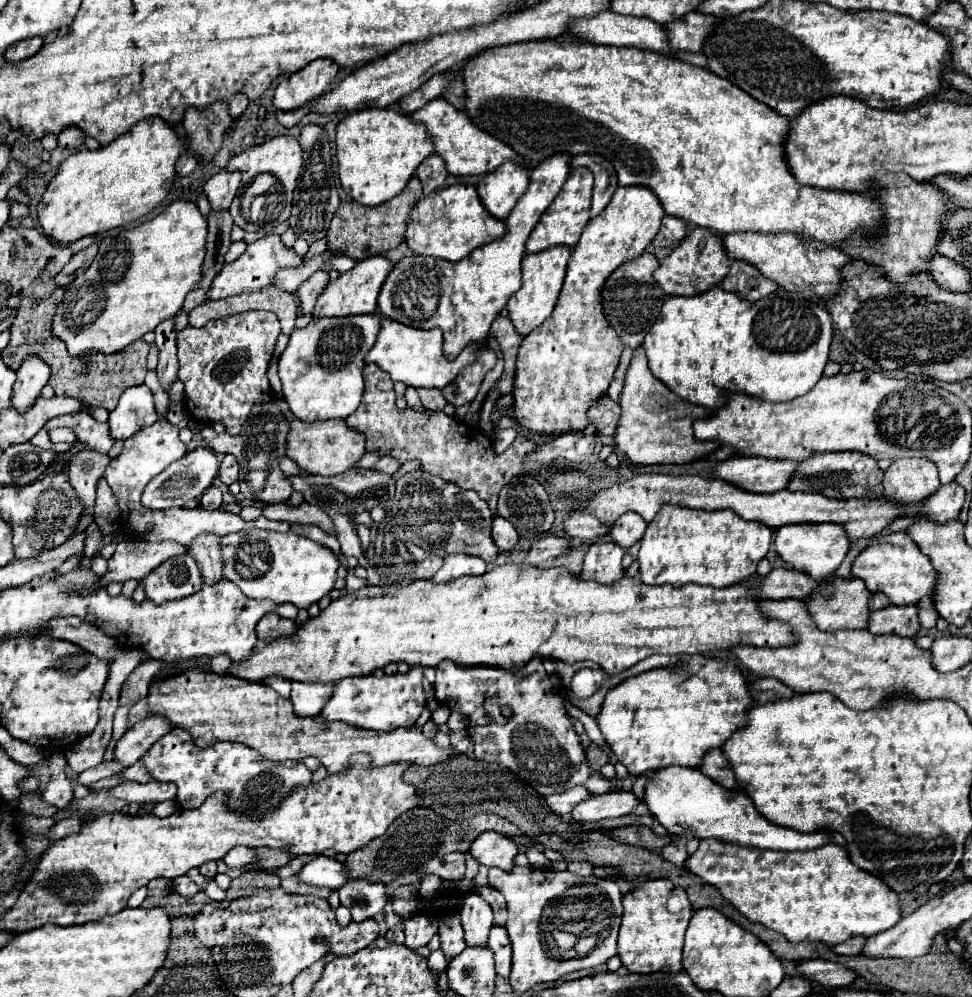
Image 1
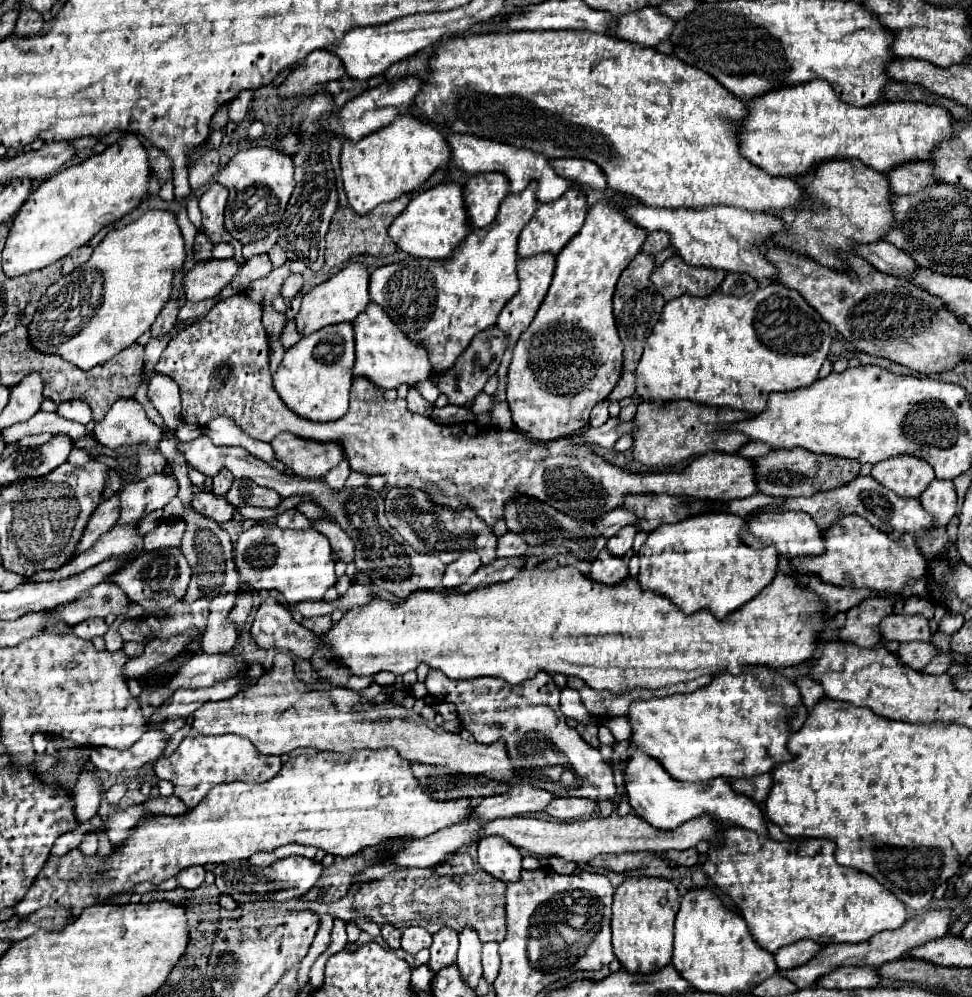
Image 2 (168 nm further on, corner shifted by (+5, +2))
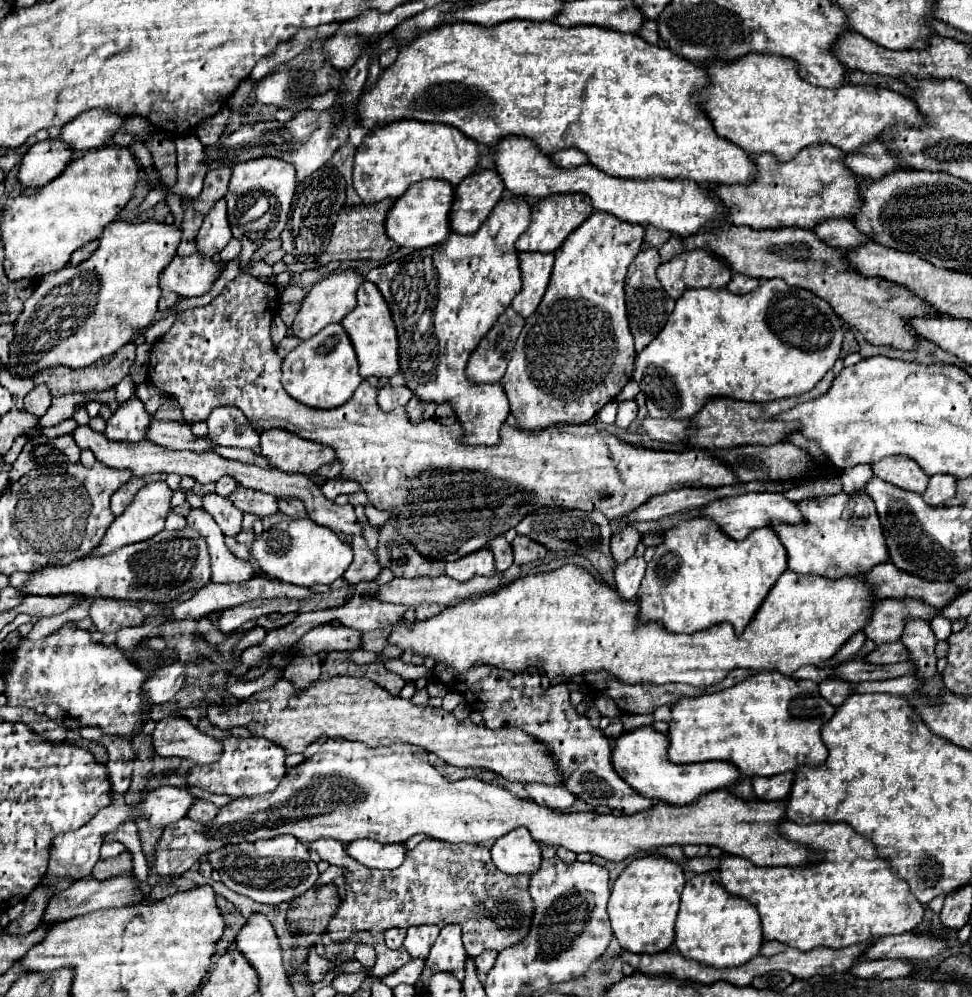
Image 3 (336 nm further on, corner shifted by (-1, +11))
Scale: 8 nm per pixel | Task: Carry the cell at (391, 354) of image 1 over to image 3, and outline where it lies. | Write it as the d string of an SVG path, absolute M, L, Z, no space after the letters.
M365 281L359 291L357 291L357 307L341 321L345 331L349 333L349 339L355 347L357 361L359 361L359 373L363 379L375 375L375 377L393 377L399 373L399 339L397 339L397 329L391 317L391 311L381 297L381 291Z

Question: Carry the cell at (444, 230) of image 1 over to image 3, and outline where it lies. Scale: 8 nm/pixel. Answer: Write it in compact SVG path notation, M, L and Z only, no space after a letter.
M421 181L413 185L405 195L401 195L393 209L387 215L385 229L387 235L401 247L409 249L425 249L441 245L451 235L451 223L449 213L455 199L455 187L445 181Z

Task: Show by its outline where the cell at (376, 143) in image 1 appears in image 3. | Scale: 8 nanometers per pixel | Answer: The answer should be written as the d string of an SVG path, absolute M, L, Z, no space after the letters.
M401 119L389 125L377 125L363 137L361 147L355 153L353 185L361 201L371 205L387 197L397 199L405 195L411 185L423 179L441 179L449 181L451 185L459 185L467 175L473 173L477 161L477 143L471 137L465 137L465 133L459 129L441 123Z

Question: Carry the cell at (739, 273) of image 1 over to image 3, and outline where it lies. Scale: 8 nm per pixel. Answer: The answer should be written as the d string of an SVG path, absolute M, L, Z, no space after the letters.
M735 273L735 275L731 277L729 285L727 285L727 289L729 289L731 293L737 293L737 295L749 293L749 291L753 291L753 289L757 289L757 287L759 287L759 279L747 277L747 275L739 275L739 273Z

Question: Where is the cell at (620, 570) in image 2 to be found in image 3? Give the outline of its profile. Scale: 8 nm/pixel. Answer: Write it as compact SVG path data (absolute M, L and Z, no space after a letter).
M629 557L629 561L623 561L621 565L615 567L615 587L623 599L635 599L643 573L645 573L647 563L643 557Z

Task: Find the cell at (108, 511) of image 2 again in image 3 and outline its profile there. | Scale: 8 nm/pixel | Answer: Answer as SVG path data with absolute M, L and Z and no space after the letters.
M147 475L147 477L131 477L131 481L127 481L117 493L113 493L111 497L111 509L113 509L113 515L121 515L123 509L129 505L129 501L133 499L133 495L145 485L145 483L151 483L151 481L165 481L167 475Z

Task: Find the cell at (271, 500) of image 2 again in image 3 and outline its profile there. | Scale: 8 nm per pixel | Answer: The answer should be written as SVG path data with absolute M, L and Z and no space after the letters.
M237 487L229 499L233 501L233 505L245 513L253 513L253 515L271 515L277 513L279 505L277 505L277 497L269 497L267 493L255 491L255 489L245 489L245 487Z

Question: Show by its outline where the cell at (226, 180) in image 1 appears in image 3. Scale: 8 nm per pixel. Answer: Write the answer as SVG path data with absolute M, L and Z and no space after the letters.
M219 199L205 215L205 221L197 235L197 251L205 257L219 253L231 239L231 227L227 221L227 201Z

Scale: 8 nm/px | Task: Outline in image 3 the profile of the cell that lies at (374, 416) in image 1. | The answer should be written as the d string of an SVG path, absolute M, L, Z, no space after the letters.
M237 275L209 305L183 311L173 327L153 345L149 357L149 381L179 401L187 423L205 421L219 405L235 405L258 432L279 427L303 439L333 447L343 465L341 473L347 479L359 481L361 489L369 495L377 509L395 509L395 525L399 527L399 533L425 557L453 561L479 551L487 547L491 537L503 535L537 507L565 507L581 511L597 509L607 519L617 519L637 509L653 495L681 487L723 487L737 483L737 477L733 477L721 461L713 461L705 449L673 453L633 447L611 433L593 433L593 425L599 423L557 425L539 433L515 429L509 423L503 423L499 445L465 445L461 423L443 425L435 419L413 423L409 421L405 407L385 413L377 405L377 389L367 381L363 381L355 395L337 409L309 409L307 405L293 401L281 385L281 357L275 353L275 345L269 335L277 303L279 293L275 285L263 283L253 275Z

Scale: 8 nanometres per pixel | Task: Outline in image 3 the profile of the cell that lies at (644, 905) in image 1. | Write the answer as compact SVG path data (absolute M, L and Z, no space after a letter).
M653 855L633 859L617 877L607 907L619 945L631 953L667 951L675 943L675 917L683 887L683 869L675 861Z

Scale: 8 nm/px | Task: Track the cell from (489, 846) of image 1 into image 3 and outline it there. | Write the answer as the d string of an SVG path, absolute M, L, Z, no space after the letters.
M513 829L495 841L491 859L497 869L509 875L535 873L541 863L541 849L527 829Z

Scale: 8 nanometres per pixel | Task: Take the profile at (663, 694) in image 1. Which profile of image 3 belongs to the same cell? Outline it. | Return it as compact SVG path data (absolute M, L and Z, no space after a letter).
M759 671L749 681L741 681L741 685L701 697L681 697L669 707L671 723L667 733L667 755L673 763L685 765L703 761L729 761L745 777L771 777L791 771L803 763L821 765L827 759L827 747L821 741L821 725L833 717L835 707L821 697L817 683L807 679L789 677L779 671Z

